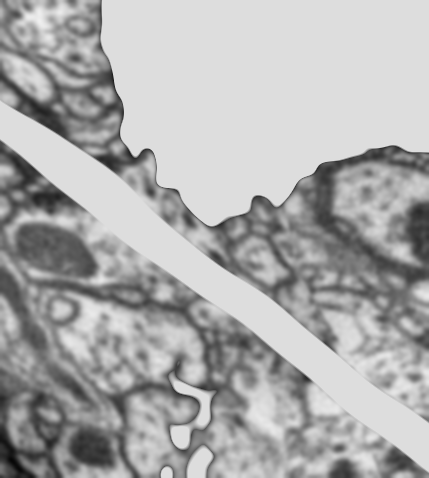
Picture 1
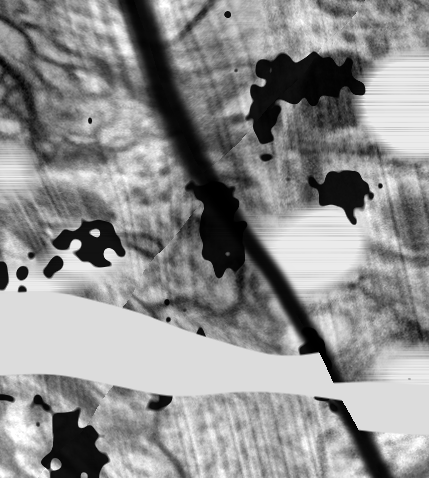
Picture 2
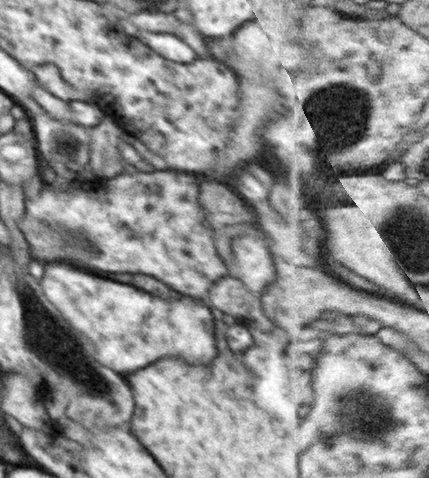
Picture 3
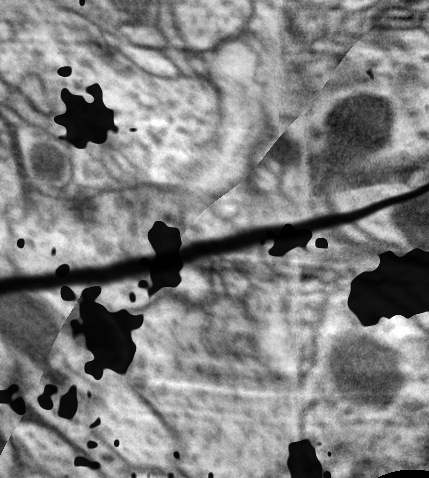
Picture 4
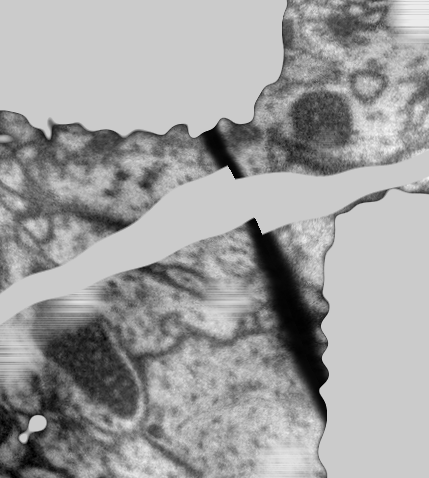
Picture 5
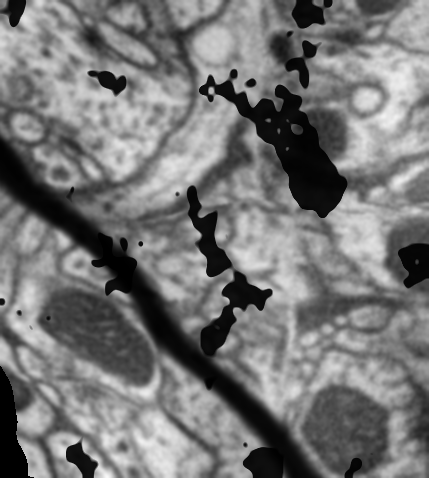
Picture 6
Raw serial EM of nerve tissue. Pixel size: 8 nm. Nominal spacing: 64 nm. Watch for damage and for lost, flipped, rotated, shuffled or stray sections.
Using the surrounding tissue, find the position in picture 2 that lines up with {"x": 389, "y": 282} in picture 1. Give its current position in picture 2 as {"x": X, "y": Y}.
{"x": 381, "y": 270}

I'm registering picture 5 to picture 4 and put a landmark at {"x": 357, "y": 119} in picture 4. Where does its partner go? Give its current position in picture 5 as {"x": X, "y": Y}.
{"x": 318, "y": 115}

